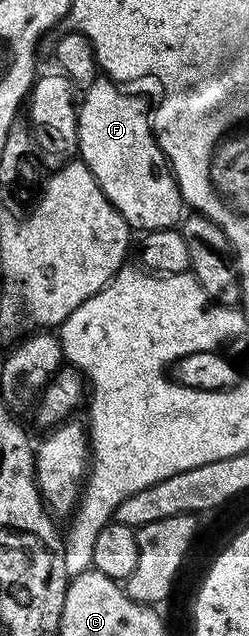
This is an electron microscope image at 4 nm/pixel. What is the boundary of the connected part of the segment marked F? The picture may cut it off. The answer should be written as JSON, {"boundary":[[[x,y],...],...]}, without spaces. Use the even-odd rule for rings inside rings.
{"boundary":[[[99,77],[96,78],[92,87],[82,92],[81,102],[77,107],[79,112],[78,158],[89,169],[89,173],[93,173],[97,185],[101,185],[105,197],[111,206],[117,209],[117,213],[121,213],[128,227],[139,233],[175,227],[185,211],[179,186],[175,175],[171,172],[171,166],[167,164],[167,159],[159,148],[158,141],[155,140],[155,133],[151,130],[149,110],[147,111],[146,105],[137,96],[130,95],[127,91],[130,90],[111,82],[106,77]]]}

